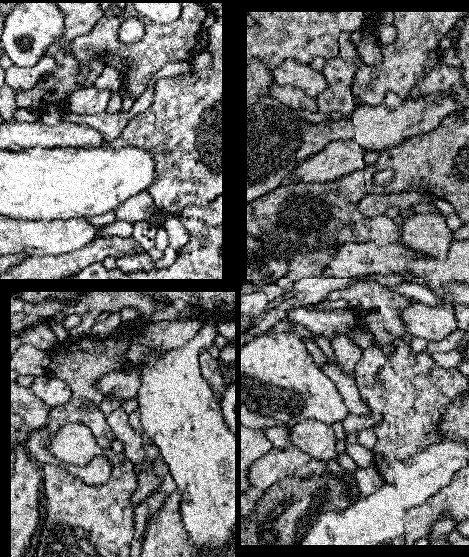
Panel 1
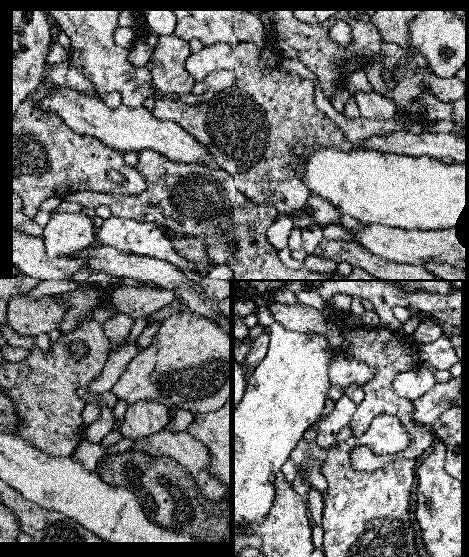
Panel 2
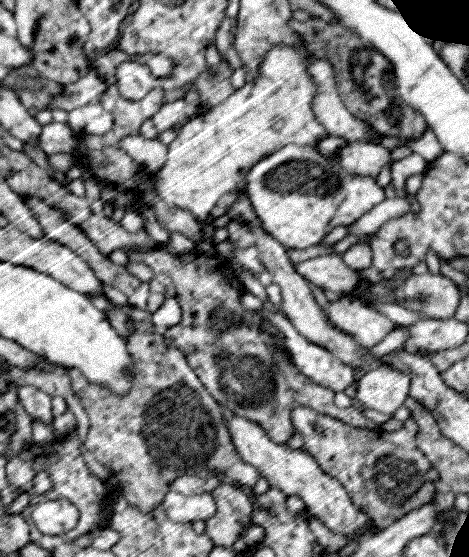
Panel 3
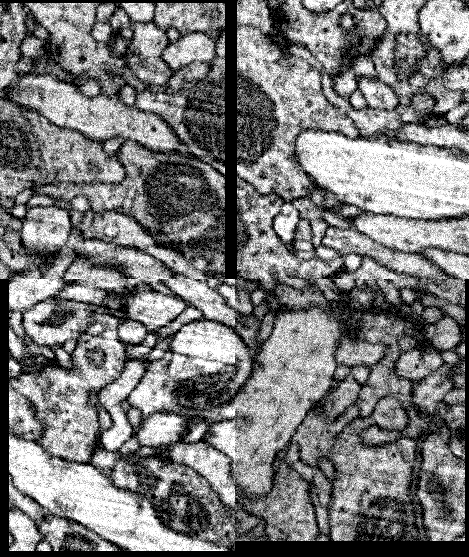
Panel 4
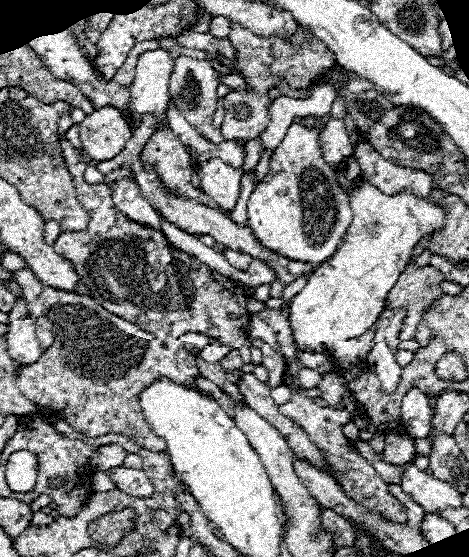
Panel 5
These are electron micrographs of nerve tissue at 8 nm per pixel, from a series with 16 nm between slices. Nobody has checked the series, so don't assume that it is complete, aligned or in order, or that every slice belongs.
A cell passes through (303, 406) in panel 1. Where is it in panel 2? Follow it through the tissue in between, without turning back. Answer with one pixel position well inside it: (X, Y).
(193, 365)

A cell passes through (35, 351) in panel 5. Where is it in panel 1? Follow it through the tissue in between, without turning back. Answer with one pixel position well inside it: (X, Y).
(291, 73)

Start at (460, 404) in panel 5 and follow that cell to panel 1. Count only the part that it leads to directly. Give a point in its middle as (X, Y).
(21, 401)

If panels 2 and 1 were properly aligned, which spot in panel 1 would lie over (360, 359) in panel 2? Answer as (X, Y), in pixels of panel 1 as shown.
(107, 371)

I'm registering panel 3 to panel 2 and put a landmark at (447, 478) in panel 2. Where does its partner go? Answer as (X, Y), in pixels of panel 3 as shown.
(91, 19)

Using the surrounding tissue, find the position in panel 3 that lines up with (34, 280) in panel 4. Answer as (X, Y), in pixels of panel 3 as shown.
(432, 340)

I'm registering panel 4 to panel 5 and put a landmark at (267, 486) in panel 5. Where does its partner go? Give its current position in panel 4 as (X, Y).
(433, 214)

